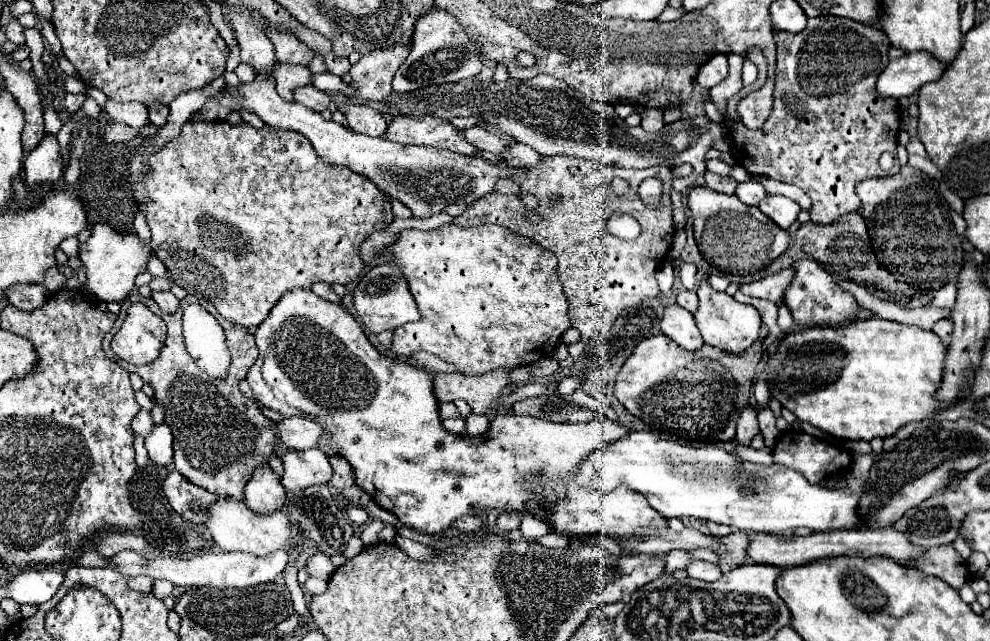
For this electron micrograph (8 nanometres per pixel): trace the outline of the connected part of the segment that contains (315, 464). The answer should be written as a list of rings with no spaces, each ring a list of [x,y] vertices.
[[[319,448],[313,450],[291,450],[283,454],[283,468],[285,474],[281,478],[281,484],[287,492],[305,490],[307,486],[315,484],[327,484],[331,480],[333,468],[329,464],[329,458]]]

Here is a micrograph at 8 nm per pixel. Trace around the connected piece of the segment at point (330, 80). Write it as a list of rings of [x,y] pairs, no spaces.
[[[325,72],[322,74],[314,74],[313,75],[313,85],[317,87],[317,89],[322,91],[329,92],[340,92],[345,96],[349,95],[357,95],[357,91],[354,90],[351,86],[345,84],[342,81],[342,78],[332,74],[330,72]]]

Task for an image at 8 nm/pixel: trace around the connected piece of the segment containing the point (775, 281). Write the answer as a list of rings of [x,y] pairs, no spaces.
[[[787,268],[787,270],[781,270],[777,274],[771,274],[771,276],[765,276],[757,282],[751,282],[751,284],[741,284],[741,292],[747,294],[747,296],[755,296],[755,298],[765,298],[765,300],[771,300],[771,302],[781,302],[781,296],[785,292],[785,288],[789,286],[791,282],[791,276],[793,272]]]

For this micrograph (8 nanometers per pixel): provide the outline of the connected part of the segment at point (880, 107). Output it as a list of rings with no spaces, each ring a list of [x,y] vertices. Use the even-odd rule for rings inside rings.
[[[839,16],[811,18],[807,28],[797,34],[775,32],[775,42],[777,42],[777,72],[775,72],[777,82],[773,94],[773,112],[763,124],[763,128],[759,130],[745,128],[737,114],[739,100],[745,98],[749,92],[757,90],[765,82],[767,60],[757,48],[751,48],[747,52],[747,58],[759,68],[757,80],[751,86],[745,86],[739,94],[735,94],[727,102],[729,116],[735,120],[735,132],[731,138],[733,158],[753,176],[769,176],[799,186],[813,202],[809,210],[811,220],[817,224],[829,224],[849,212],[859,210],[861,202],[855,194],[855,186],[861,180],[877,176],[893,176],[901,168],[895,162],[895,166],[889,172],[885,172],[877,164],[881,152],[897,154],[899,104],[895,100],[881,100],[875,92],[875,80],[889,64],[887,50],[891,44],[879,28]]]

